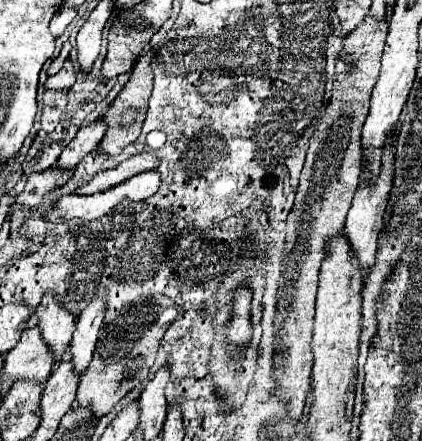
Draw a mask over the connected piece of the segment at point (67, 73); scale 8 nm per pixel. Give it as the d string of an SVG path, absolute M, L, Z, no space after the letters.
M72 60L64 62L62 72L58 72L56 76L50 76L46 80L46 88L54 88L54 90L66 90L76 82L76 74L74 74L74 64Z

